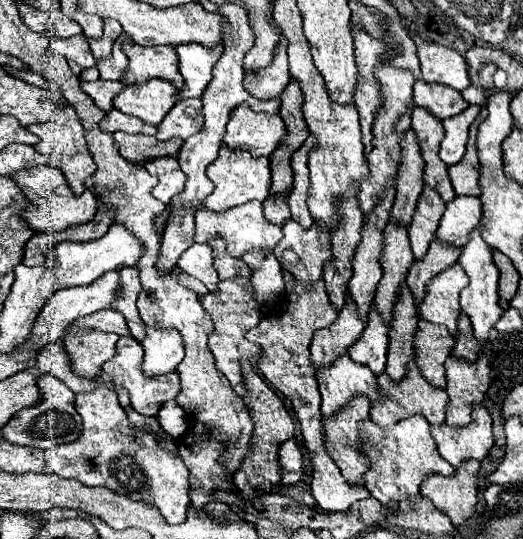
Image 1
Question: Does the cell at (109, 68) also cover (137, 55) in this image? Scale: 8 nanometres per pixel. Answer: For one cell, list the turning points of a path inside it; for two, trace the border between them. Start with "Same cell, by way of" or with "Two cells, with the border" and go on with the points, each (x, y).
Two cells, with the border (121, 81), (129, 67), (129, 61), (122, 49), (122, 43), (132, 43)

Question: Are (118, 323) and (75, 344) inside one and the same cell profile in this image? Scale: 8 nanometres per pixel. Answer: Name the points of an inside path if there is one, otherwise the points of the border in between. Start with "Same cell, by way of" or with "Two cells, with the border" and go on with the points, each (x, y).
Two cells, with the border (67, 336), (79, 335), (81, 332), (96, 330), (103, 331), (104, 333), (116, 334), (120, 337)

